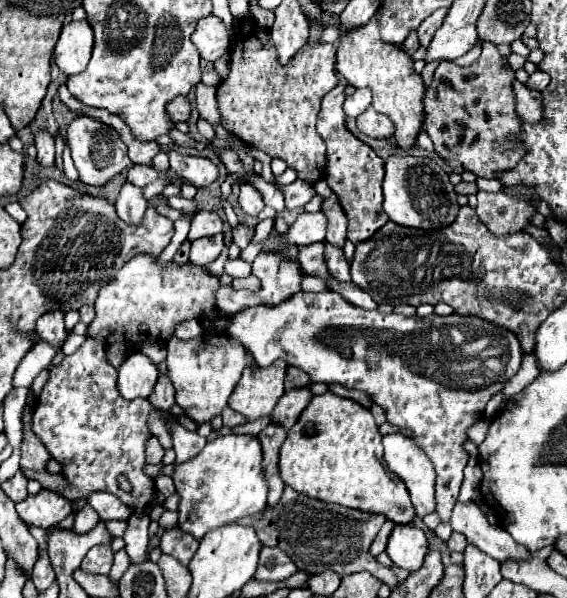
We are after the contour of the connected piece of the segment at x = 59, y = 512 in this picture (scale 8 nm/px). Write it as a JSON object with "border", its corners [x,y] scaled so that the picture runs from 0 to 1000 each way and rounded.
{"border":[[[74,818],[67,828],[49,828],[42,838],[28,841],[28,855],[39,871],[74,885],[85,885],[131,858],[120,834],[85,818]]]}

